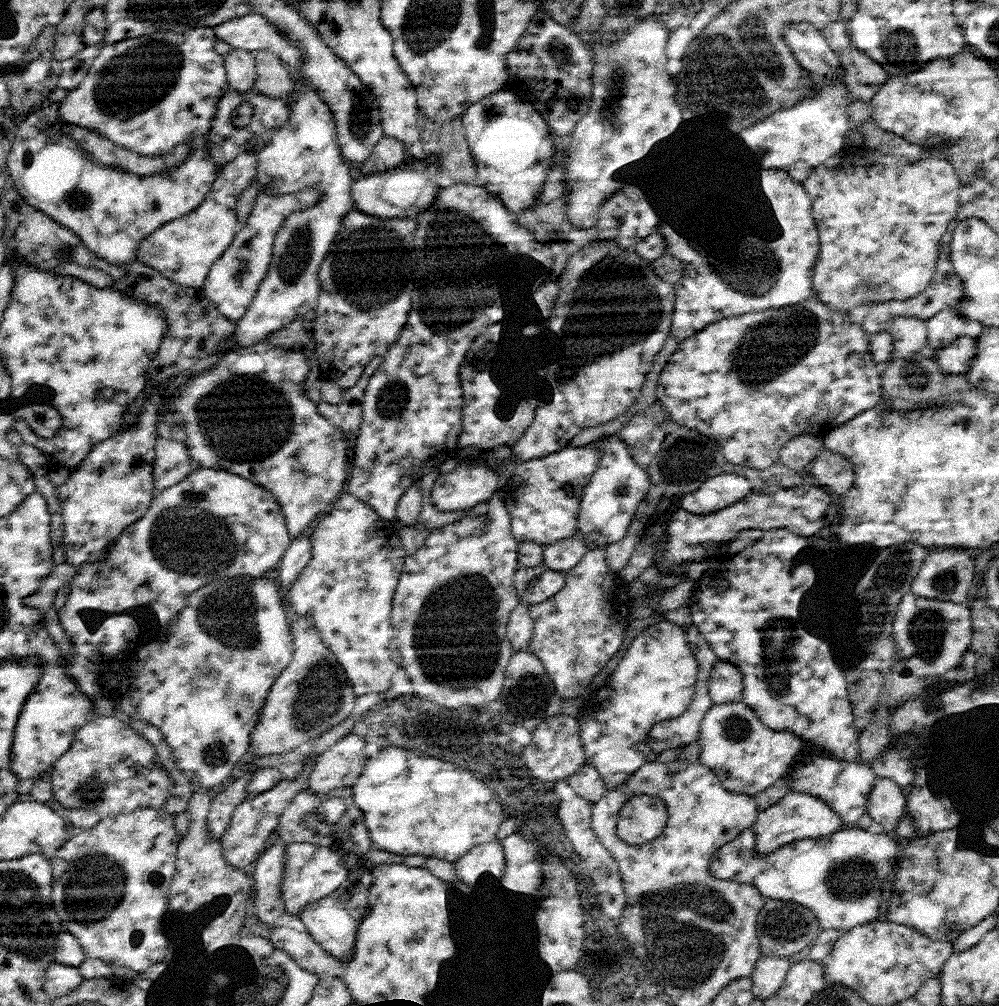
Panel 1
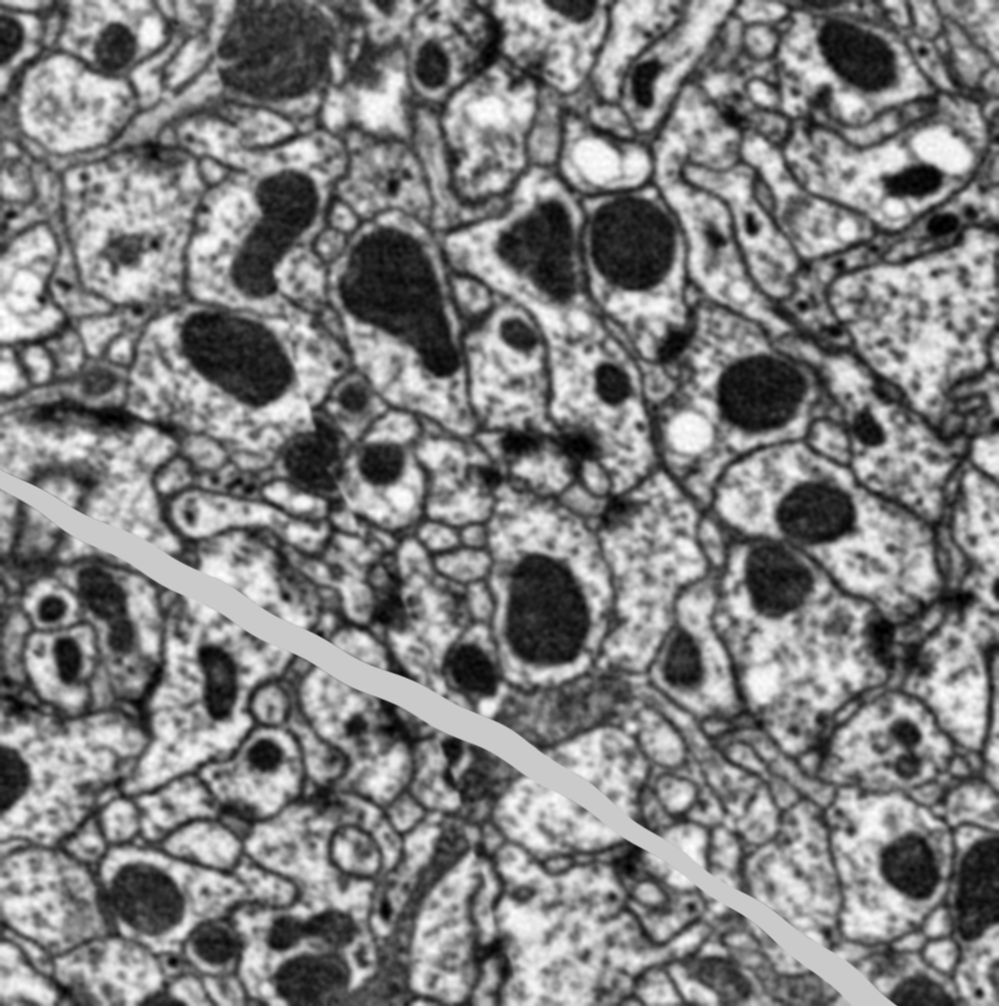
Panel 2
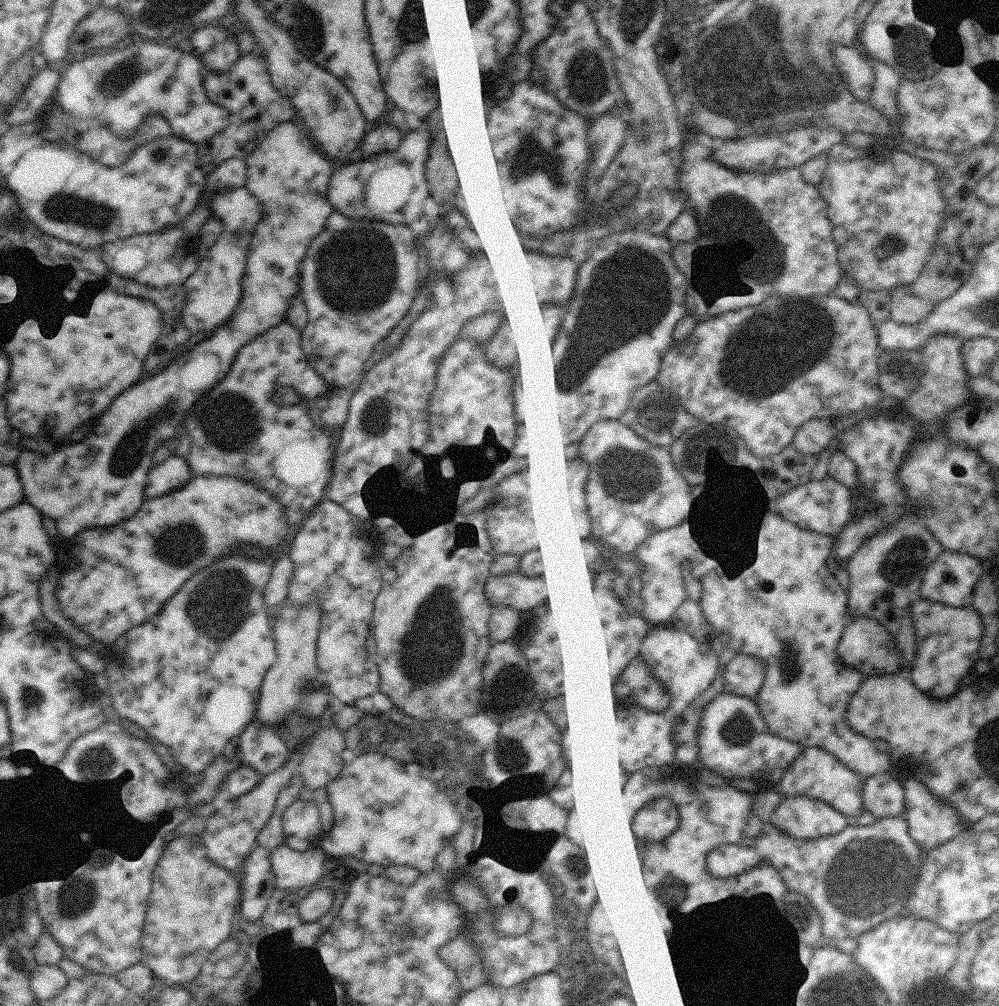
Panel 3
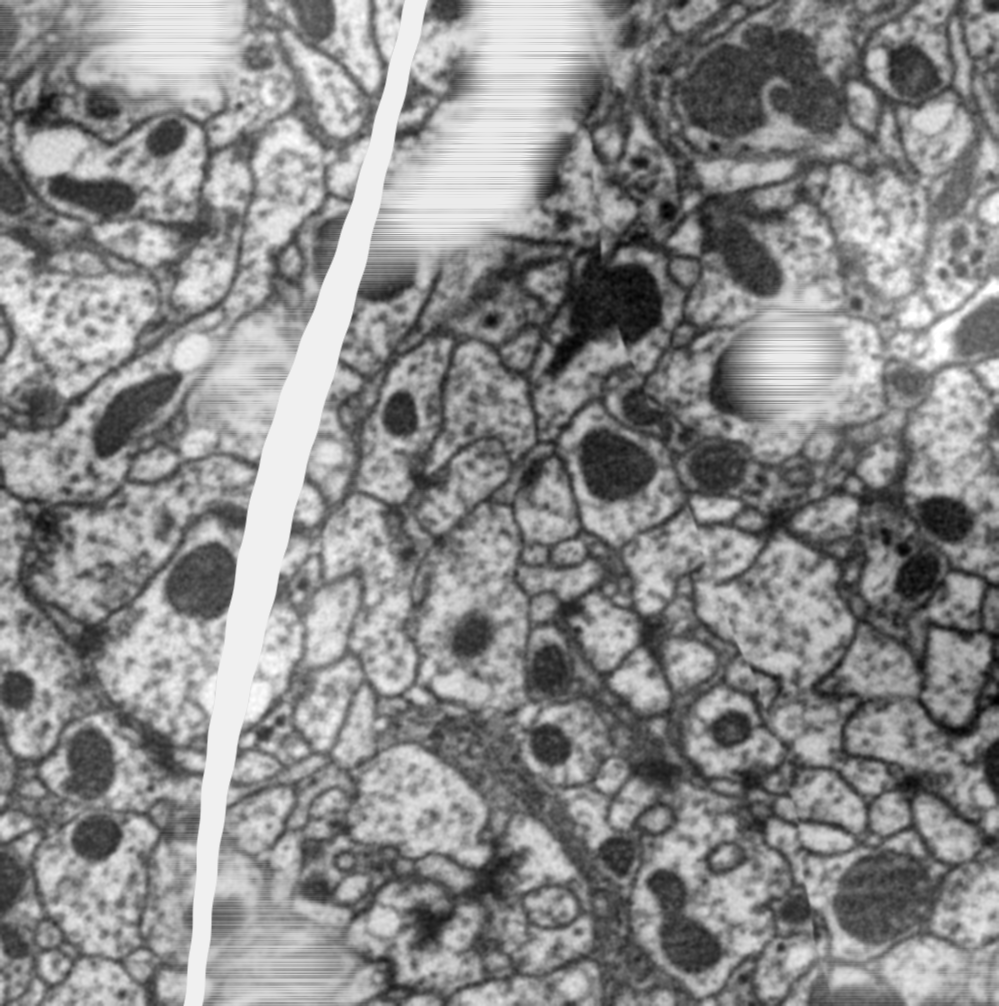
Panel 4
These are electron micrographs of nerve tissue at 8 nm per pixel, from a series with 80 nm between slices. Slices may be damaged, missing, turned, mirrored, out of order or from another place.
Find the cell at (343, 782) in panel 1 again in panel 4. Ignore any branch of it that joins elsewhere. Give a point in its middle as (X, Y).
(355, 743)

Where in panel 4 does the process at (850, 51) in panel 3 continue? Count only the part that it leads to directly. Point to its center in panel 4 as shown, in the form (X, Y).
(862, 106)

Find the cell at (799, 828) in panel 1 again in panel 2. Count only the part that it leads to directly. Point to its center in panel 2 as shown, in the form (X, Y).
(207, 843)

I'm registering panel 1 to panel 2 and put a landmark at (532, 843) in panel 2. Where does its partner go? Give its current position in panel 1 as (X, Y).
(455, 844)

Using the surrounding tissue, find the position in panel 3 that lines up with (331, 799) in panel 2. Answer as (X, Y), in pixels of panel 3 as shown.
(682, 768)

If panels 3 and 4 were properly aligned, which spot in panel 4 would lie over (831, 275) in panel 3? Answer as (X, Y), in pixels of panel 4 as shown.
(838, 293)

